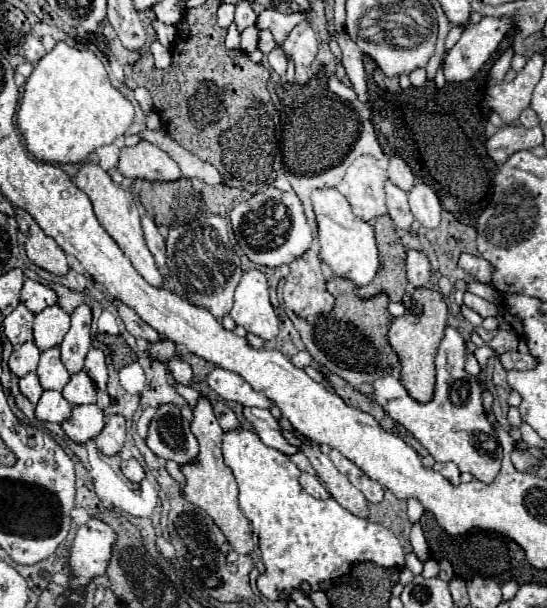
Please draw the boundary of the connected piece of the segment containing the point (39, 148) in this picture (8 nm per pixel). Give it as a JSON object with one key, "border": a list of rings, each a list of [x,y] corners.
{"border":[[[58,41],[56,47],[36,63],[32,75],[28,77],[16,123],[20,133],[24,135],[28,151],[36,159],[48,163],[80,163],[98,147],[108,145],[116,137],[124,135],[132,119],[134,119],[132,103],[110,83],[104,63],[96,57],[96,53],[88,49],[80,51],[64,41]]]}

